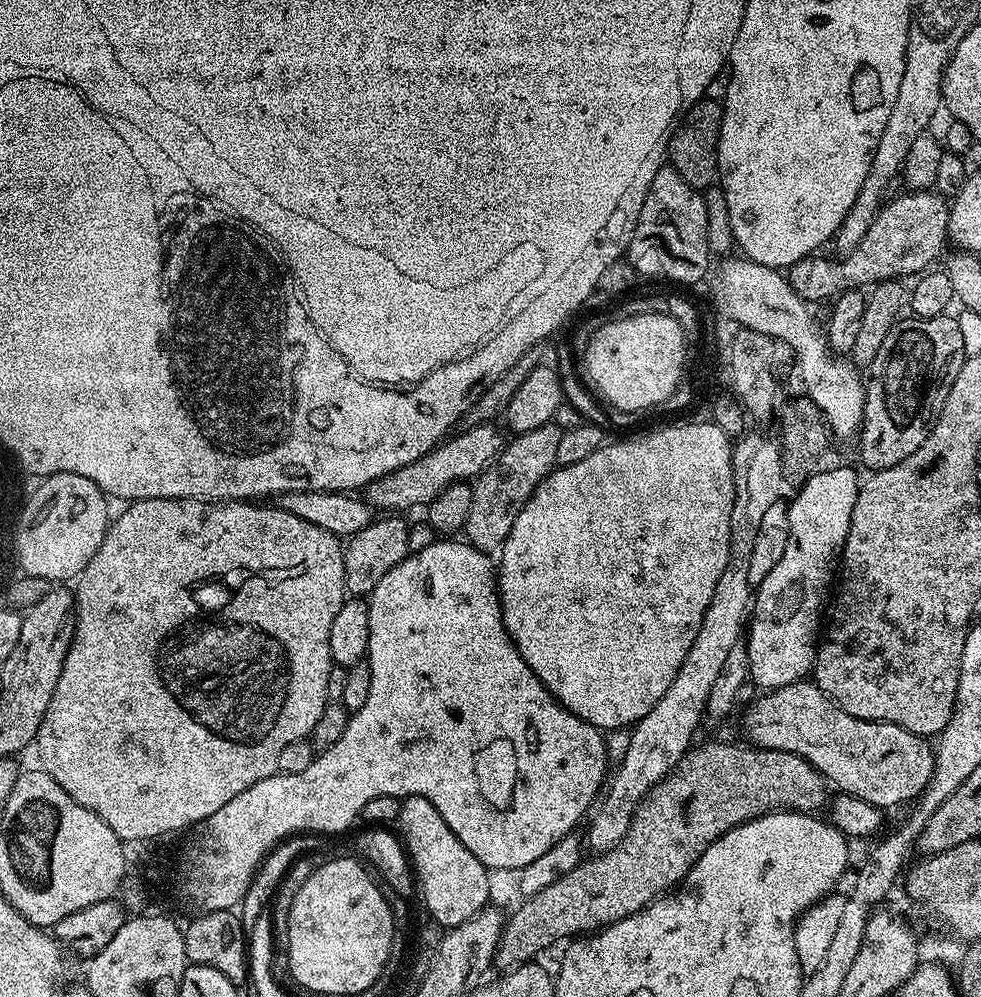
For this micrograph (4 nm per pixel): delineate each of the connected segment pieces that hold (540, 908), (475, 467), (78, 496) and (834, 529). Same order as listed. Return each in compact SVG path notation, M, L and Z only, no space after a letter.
M704 744L701 748L689 748L666 779L652 787L648 799L643 800L636 811L632 825L610 851L593 855L593 860L581 859L580 865L570 870L570 874L562 874L562 878L558 878L558 882L550 882L546 890L538 890L538 894L519 901L521 904L513 910L512 917L510 914L504 921L504 932L496 948L495 967L511 970L533 963L539 952L546 951L559 940L567 941L577 934L616 924L622 918L641 912L647 904L675 889L716 839L747 820L756 820L767 812L781 810L808 814L829 803L830 785L810 762L793 752L747 747L743 748L740 744Z
M487 423L465 427L463 429L465 432L457 431L449 435L422 458L401 468L395 468L390 474L378 478L366 489L368 503L373 509L386 514L404 514L407 513L407 508L423 509L434 498L438 498L442 490L446 490L452 484L475 481L500 454L502 447L500 432L492 427L496 426Z
M59 472L53 476L45 476L39 481L36 493L20 508L18 515L24 519L20 529L20 553L24 567L28 571L40 573L41 576L65 576L72 582L83 572L84 567L98 554L98 546L102 546L102 538L108 532L110 515L108 516L109 497L104 489L98 487L90 478L82 478L82 474Z
M828 468L825 472L816 470L805 481L804 484L798 488L796 497L791 498L788 505L789 520L790 520L790 534L789 541L786 544L786 550L782 553L782 558L779 559L778 564L774 566L774 570L770 571L760 586L755 589L754 603L750 608L750 623L746 628L746 643L748 645L748 653L750 654L750 670L748 671L751 683L756 683L760 690L771 690L773 688L781 688L787 684L792 684L795 680L805 679L813 671L816 662L816 649L818 647L818 637L822 632L822 620L820 624L820 615L825 615L826 604L824 608L824 599L828 596L828 587L832 584L832 567L837 567L838 557L843 553L844 543L848 537L850 530L850 518L854 514L854 502L860 493L861 477L856 477L856 472L852 468Z

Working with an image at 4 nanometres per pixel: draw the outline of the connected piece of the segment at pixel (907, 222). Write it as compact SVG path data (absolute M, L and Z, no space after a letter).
M917 189L905 191L906 194L889 199L875 216L870 224L862 242L845 258L840 258L836 264L820 256L813 254L802 259L787 269L786 275L791 288L806 302L812 300L831 301L834 297L844 293L873 287L882 281L893 279L905 279L904 276L913 276L923 273L942 252L948 244L948 214L949 203L947 199L934 190Z

